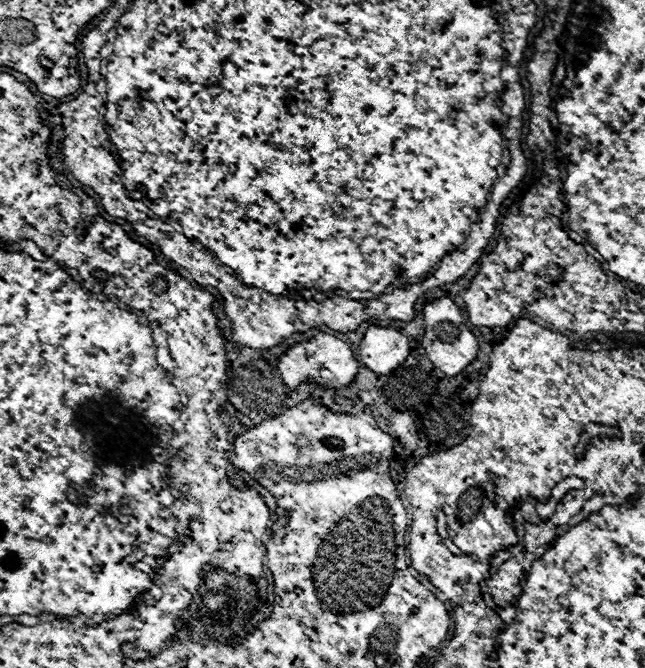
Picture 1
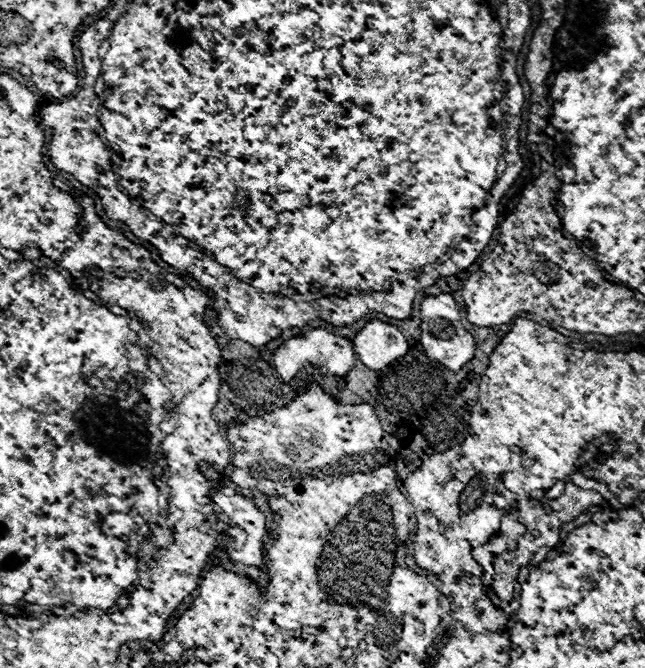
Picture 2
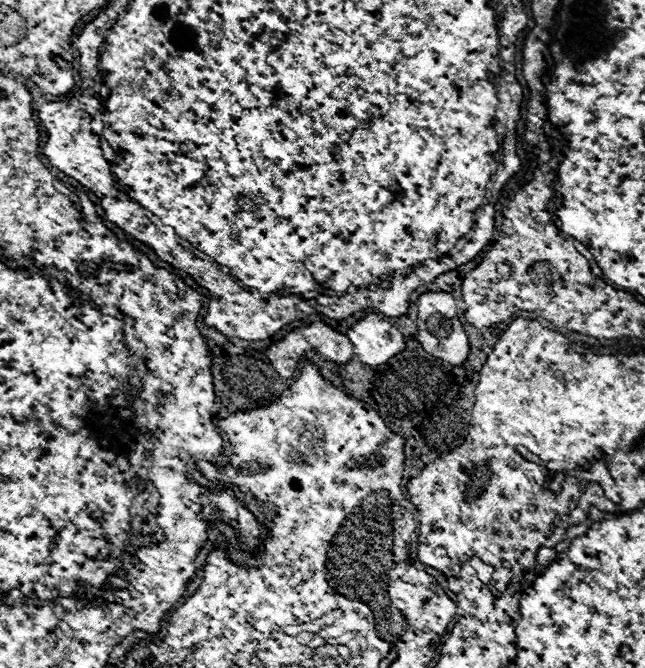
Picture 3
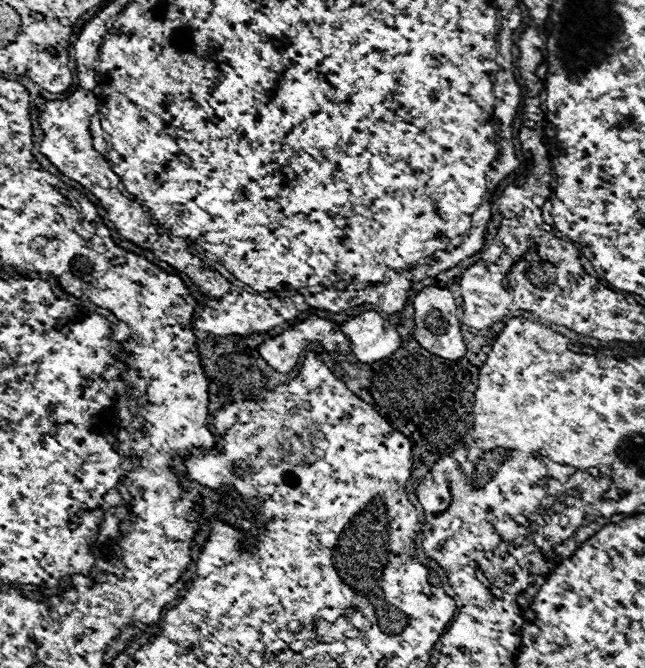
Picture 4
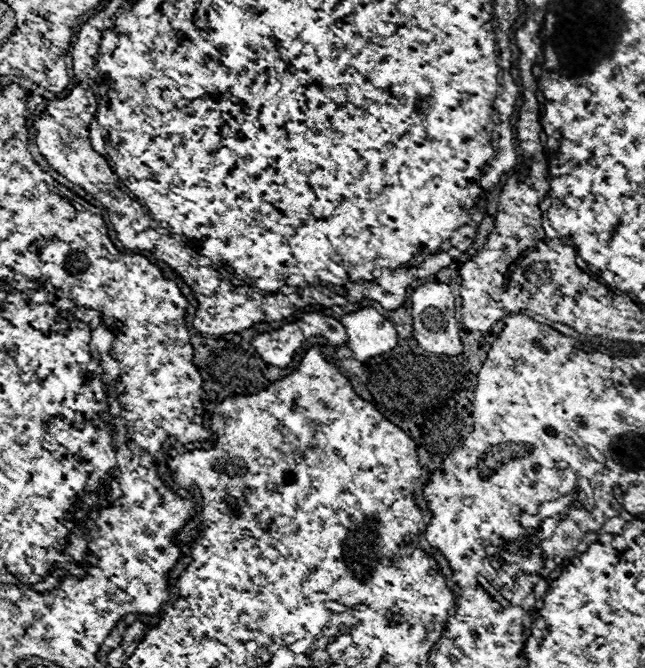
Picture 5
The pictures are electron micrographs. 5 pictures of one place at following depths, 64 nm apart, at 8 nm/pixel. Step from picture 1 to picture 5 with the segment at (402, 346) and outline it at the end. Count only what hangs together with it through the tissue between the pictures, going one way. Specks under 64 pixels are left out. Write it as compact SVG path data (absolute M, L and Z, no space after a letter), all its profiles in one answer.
M372 306L344 314L340 322L346 328L350 348L360 362L392 350L398 342L396 326Z

